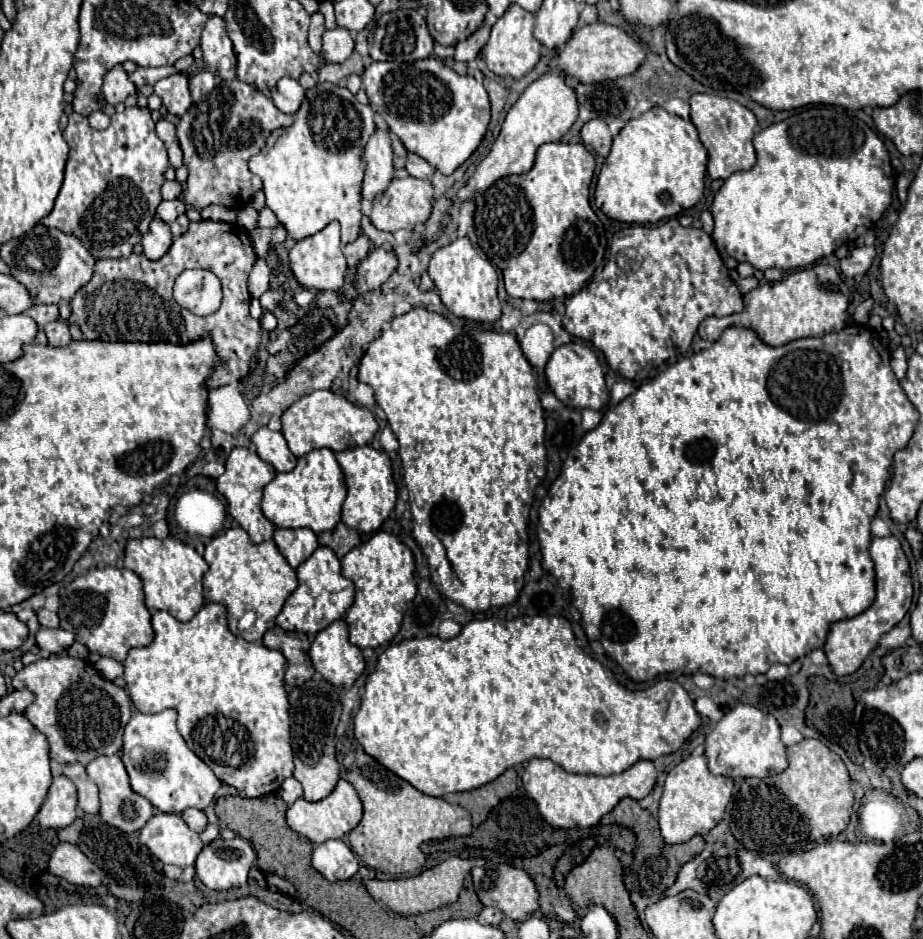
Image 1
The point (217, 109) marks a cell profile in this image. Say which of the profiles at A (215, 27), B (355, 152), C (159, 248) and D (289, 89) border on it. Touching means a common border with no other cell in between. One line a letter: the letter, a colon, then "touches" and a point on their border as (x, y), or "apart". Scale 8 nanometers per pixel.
A: touches (218, 75)
B: touches (262, 149)
C: apart
D: touches (278, 108)

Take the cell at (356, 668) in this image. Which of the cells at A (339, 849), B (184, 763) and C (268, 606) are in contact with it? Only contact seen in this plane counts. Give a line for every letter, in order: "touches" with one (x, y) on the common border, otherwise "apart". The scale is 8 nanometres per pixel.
A: apart
B: apart
C: apart

